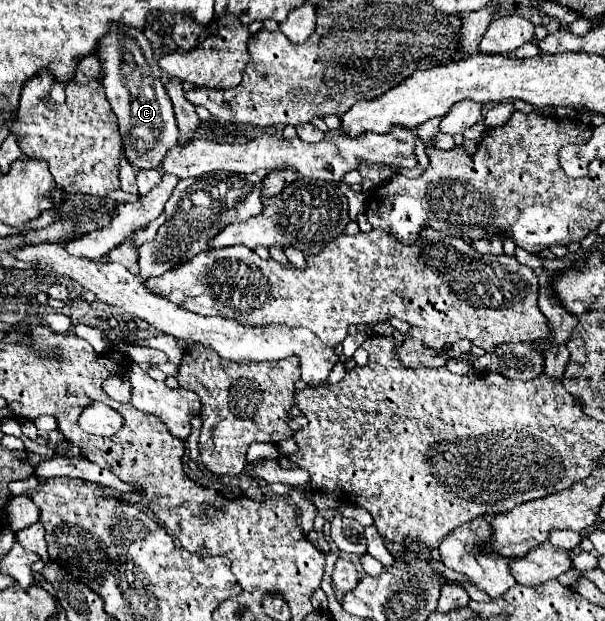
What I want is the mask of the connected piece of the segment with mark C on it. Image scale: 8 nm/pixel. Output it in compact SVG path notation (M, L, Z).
M111 28L111 32L103 40L99 40L99 52L95 52L95 54L101 62L101 74L103 74L101 82L103 82L107 100L119 120L119 132L121 132L123 148L125 148L129 162L141 170L157 168L161 164L165 152L177 144L179 130L175 124L171 100L161 82L161 68L153 56L151 42L137 28Z

